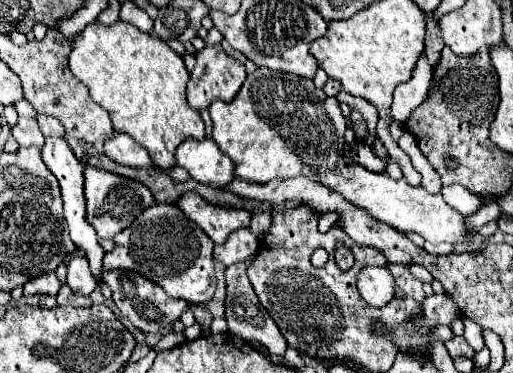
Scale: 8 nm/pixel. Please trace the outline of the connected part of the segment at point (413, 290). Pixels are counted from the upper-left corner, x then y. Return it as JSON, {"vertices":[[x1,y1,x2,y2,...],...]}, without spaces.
{"vertices":[[387,262,386,267,394,276,396,286,405,296,413,297,418,303,423,301,425,298,425,293,422,289,423,283,410,273,407,265,397,265]]}

